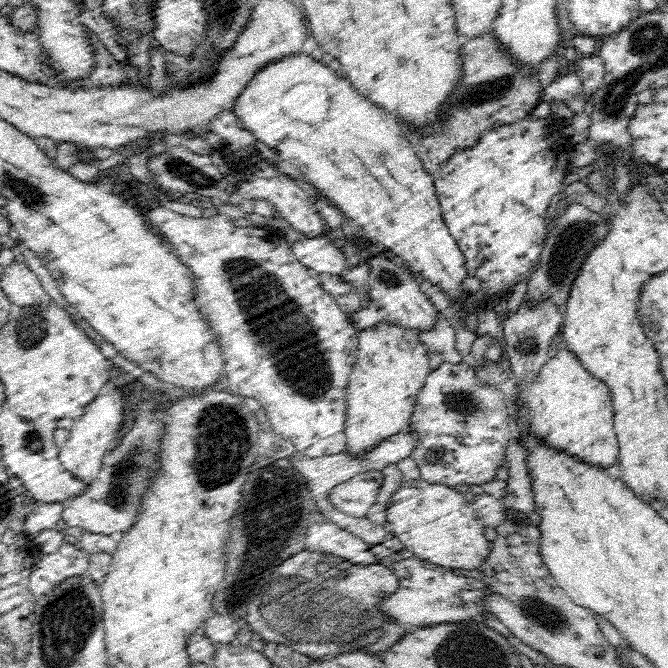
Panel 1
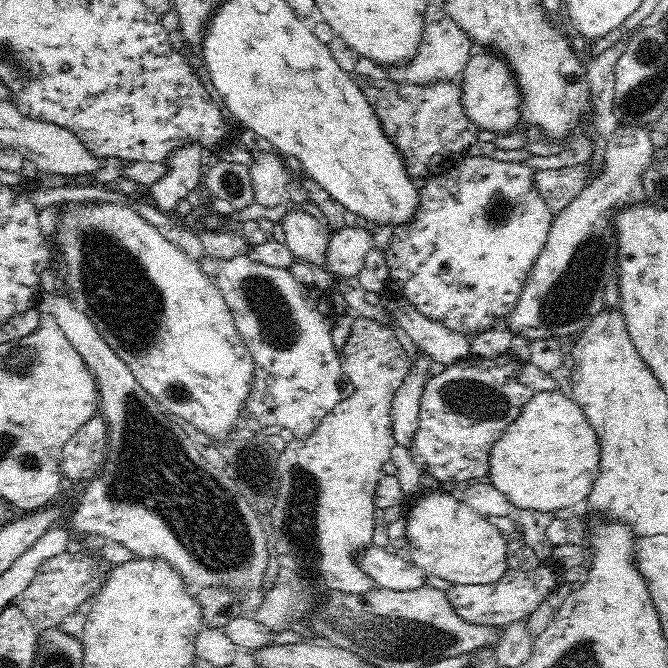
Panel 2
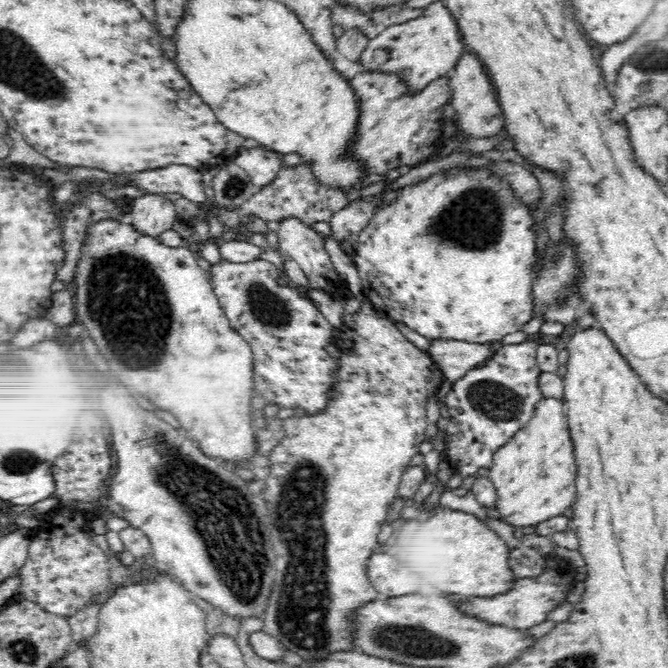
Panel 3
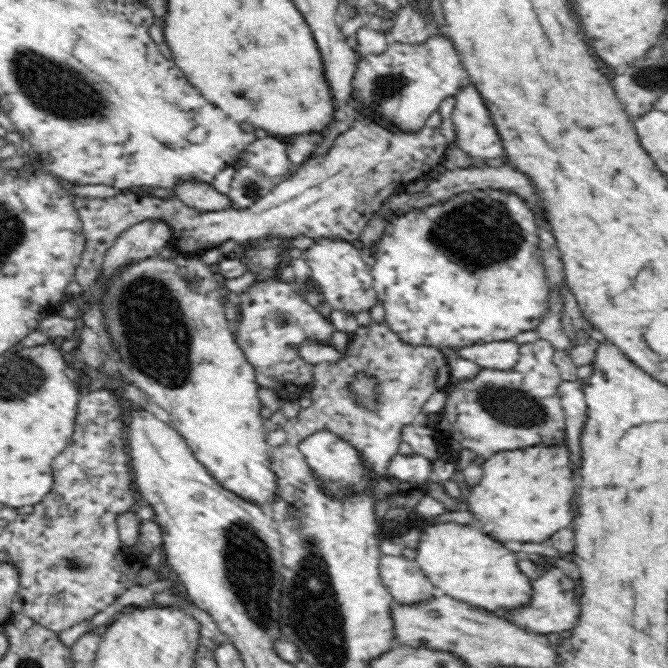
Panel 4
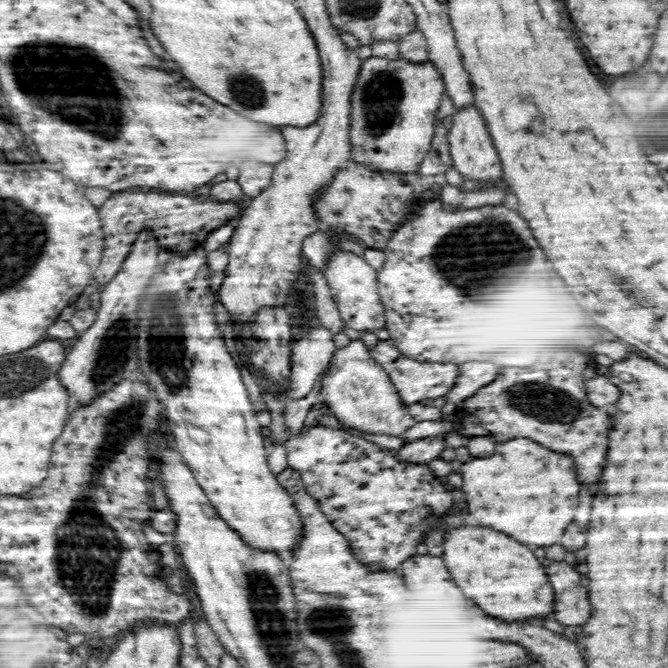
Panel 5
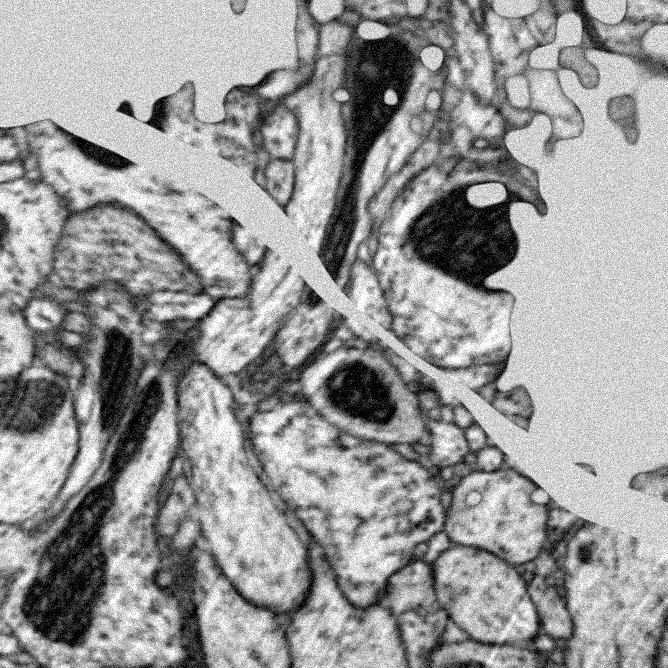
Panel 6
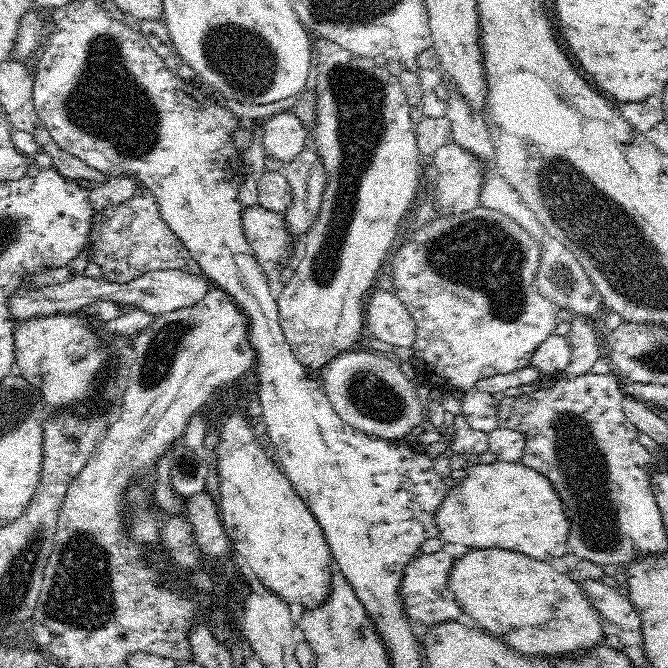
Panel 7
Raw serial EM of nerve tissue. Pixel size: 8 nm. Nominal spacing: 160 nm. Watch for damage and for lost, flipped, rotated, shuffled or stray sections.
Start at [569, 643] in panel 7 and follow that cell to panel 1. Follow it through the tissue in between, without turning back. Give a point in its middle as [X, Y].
[437, 524]

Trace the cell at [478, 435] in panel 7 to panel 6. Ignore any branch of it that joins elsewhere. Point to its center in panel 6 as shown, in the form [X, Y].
[450, 445]

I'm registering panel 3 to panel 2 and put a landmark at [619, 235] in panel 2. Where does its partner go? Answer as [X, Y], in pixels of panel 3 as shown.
[614, 237]

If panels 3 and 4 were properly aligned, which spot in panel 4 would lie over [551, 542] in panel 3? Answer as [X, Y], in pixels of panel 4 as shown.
[551, 550]

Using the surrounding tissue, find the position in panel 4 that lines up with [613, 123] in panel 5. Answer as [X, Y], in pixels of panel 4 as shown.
[620, 122]

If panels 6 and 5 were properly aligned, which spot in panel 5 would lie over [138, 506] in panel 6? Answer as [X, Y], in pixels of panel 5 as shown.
[142, 491]

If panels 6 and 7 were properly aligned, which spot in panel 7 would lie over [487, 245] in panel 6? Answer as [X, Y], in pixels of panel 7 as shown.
[495, 268]

